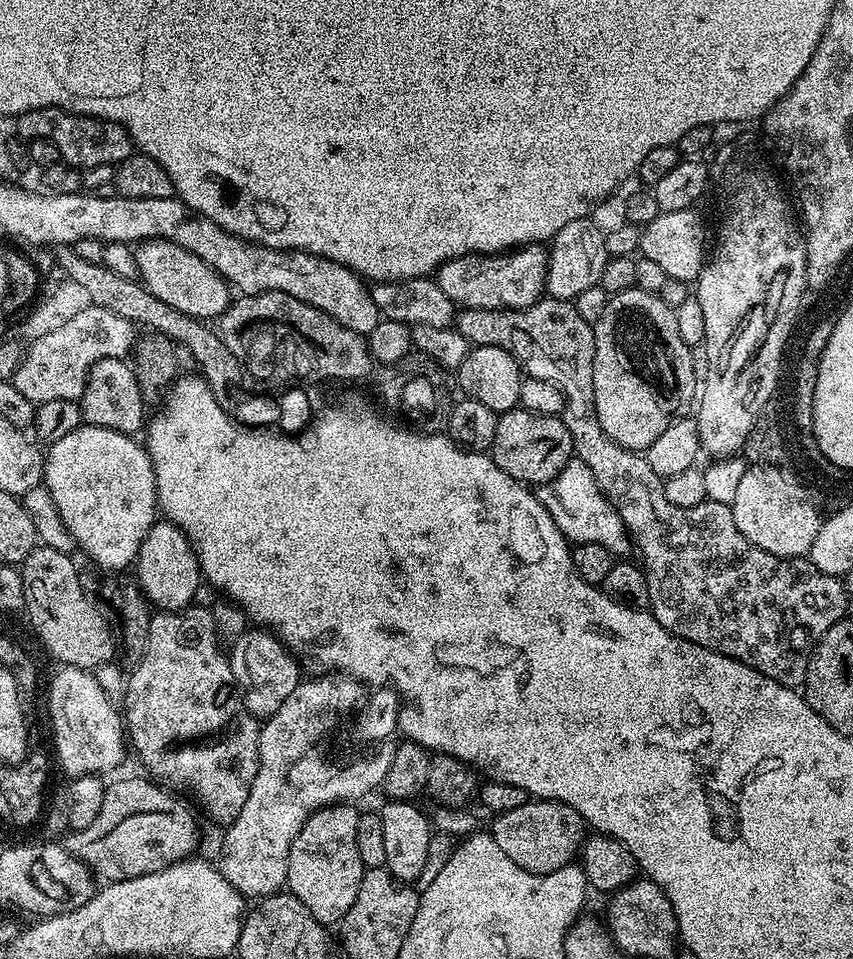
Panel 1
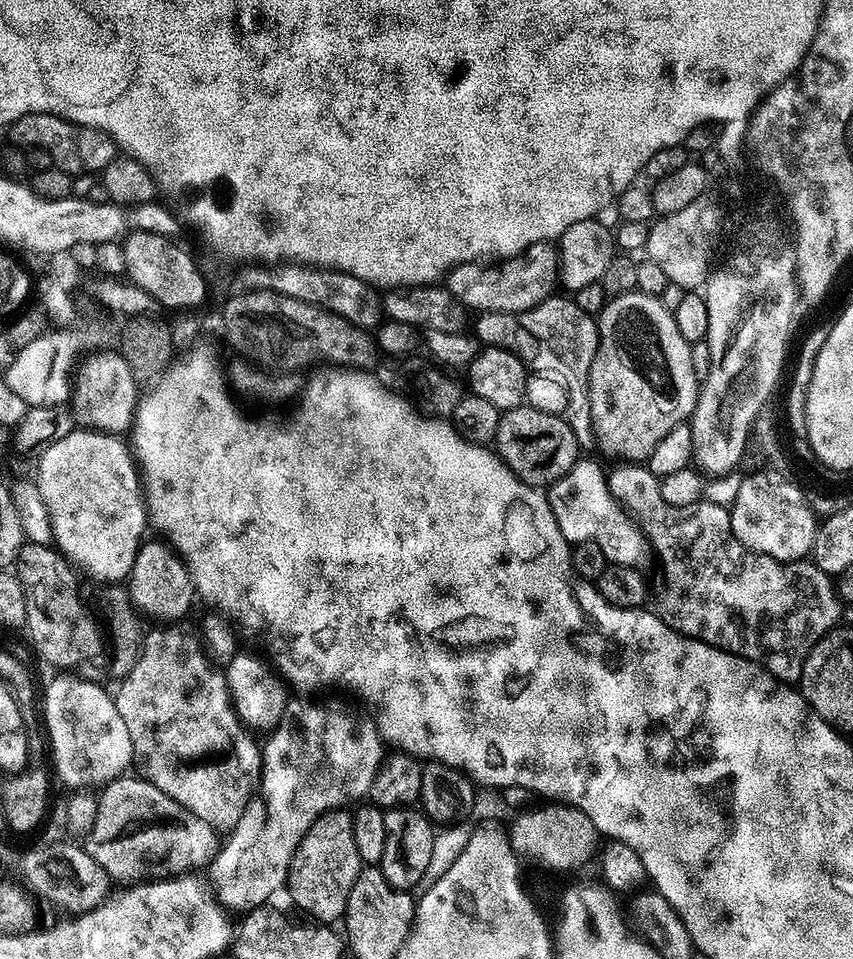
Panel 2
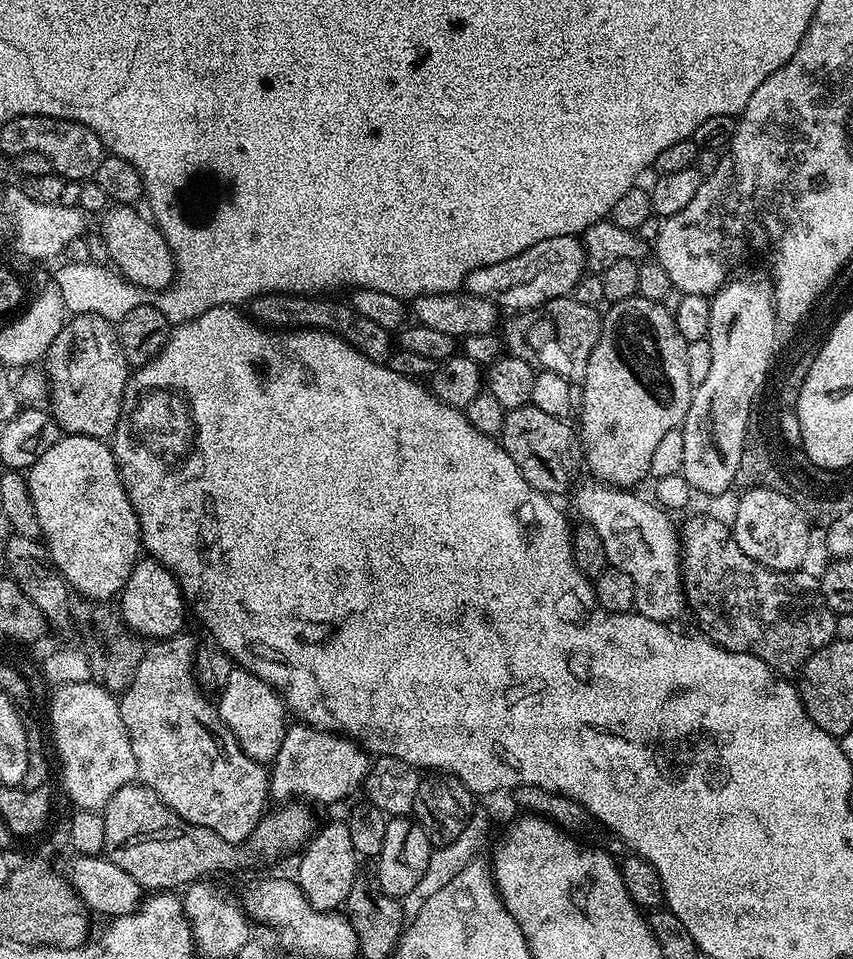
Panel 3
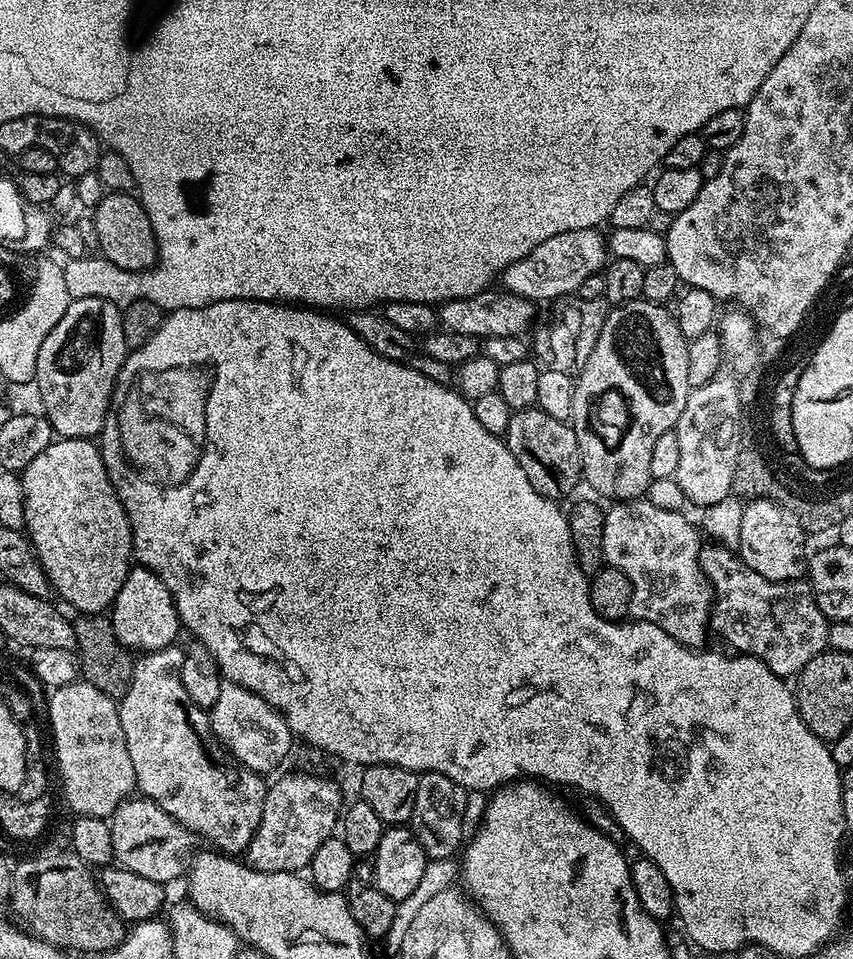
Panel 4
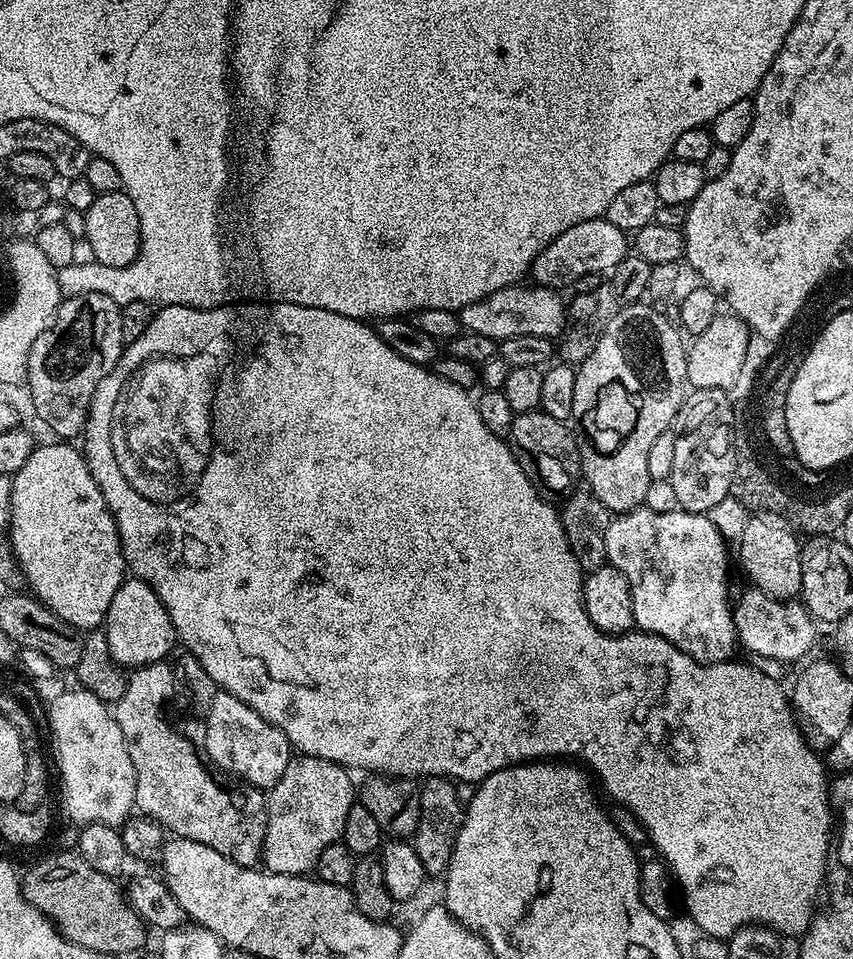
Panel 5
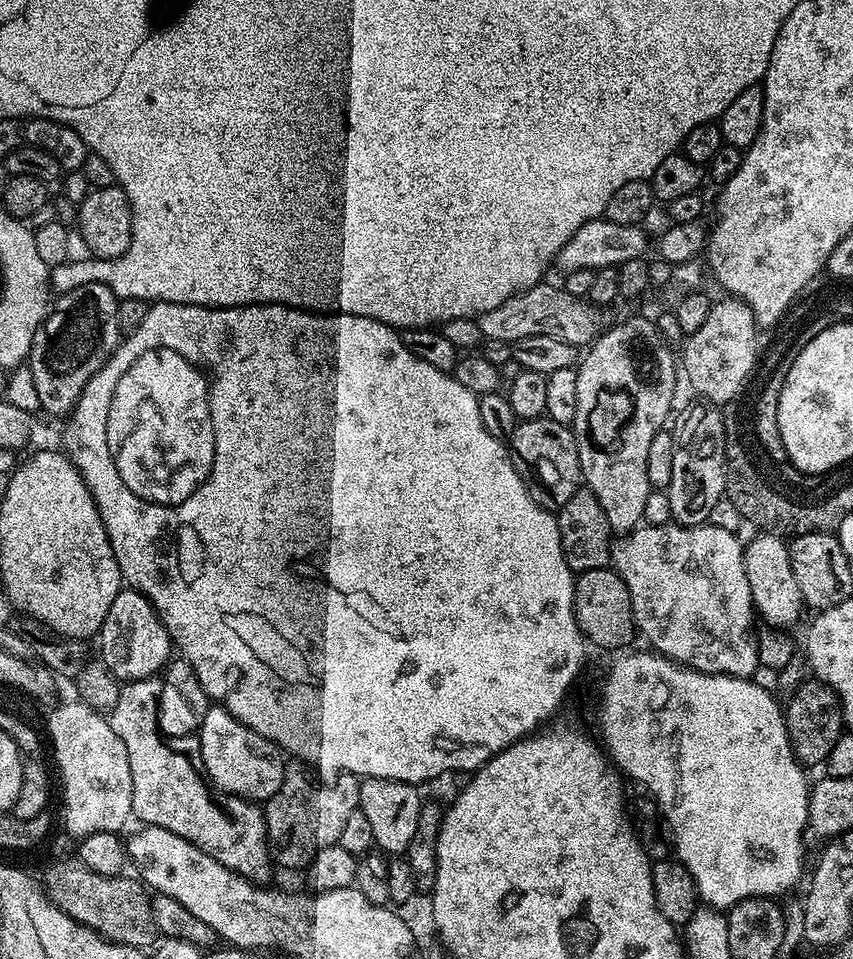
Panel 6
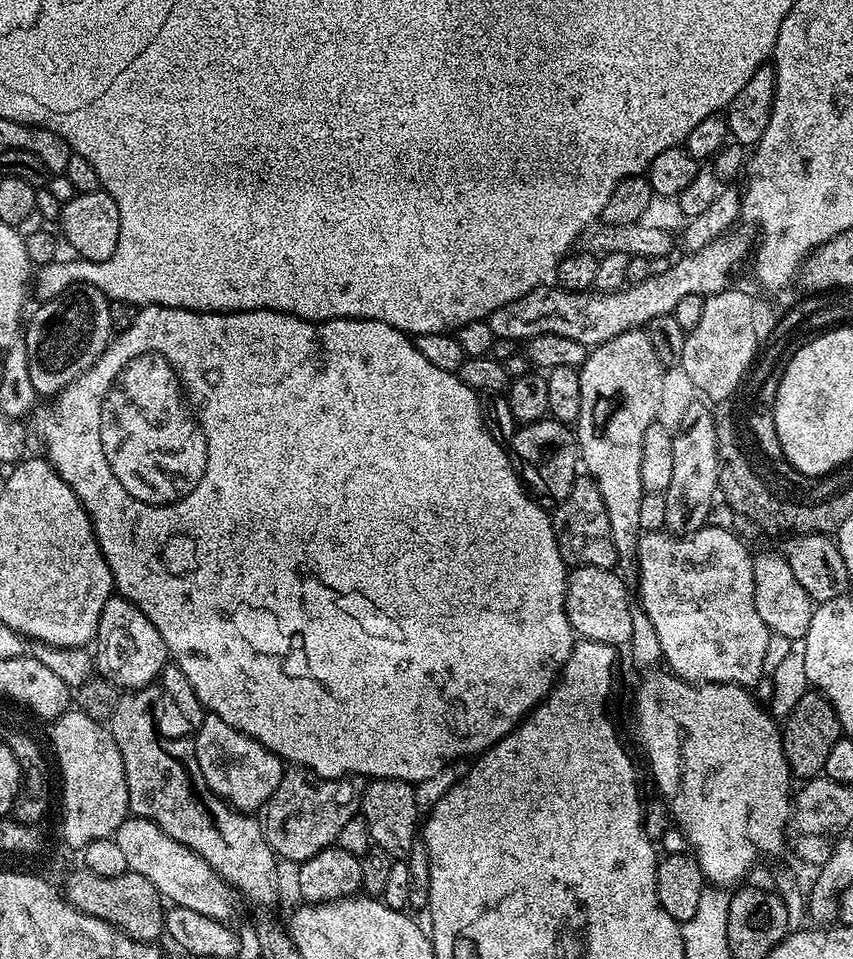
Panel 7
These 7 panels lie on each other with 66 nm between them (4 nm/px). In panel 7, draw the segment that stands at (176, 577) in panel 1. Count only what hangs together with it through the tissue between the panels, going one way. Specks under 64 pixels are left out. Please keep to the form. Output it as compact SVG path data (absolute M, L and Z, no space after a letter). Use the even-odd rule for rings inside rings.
M114 594L109 598L94 641L95 671L121 690L144 690L151 680L153 683L159 677L169 660L168 647L162 642L162 634L158 634L154 622L124 596Z

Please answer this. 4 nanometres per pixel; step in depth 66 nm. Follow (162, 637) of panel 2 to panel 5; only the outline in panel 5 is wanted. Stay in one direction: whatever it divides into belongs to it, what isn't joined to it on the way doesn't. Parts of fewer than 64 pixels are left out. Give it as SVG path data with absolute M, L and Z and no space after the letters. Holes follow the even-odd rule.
M171 663L144 664L128 676L126 690L114 705L136 771L136 808L162 829L172 831L173 837L202 842L202 846L210 846L234 862L255 865L264 850L268 825L265 793L253 784L232 785L219 780L224 778L210 767L203 747L172 728L164 707L175 688L178 676Z

